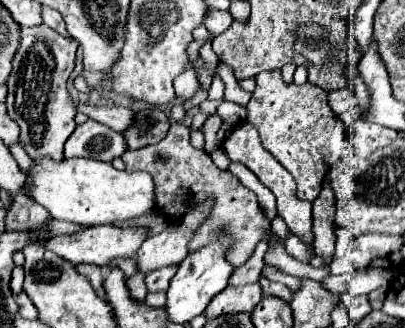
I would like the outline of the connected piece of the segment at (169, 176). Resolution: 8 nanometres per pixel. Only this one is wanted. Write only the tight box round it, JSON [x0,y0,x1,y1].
[122,122,329,281]

